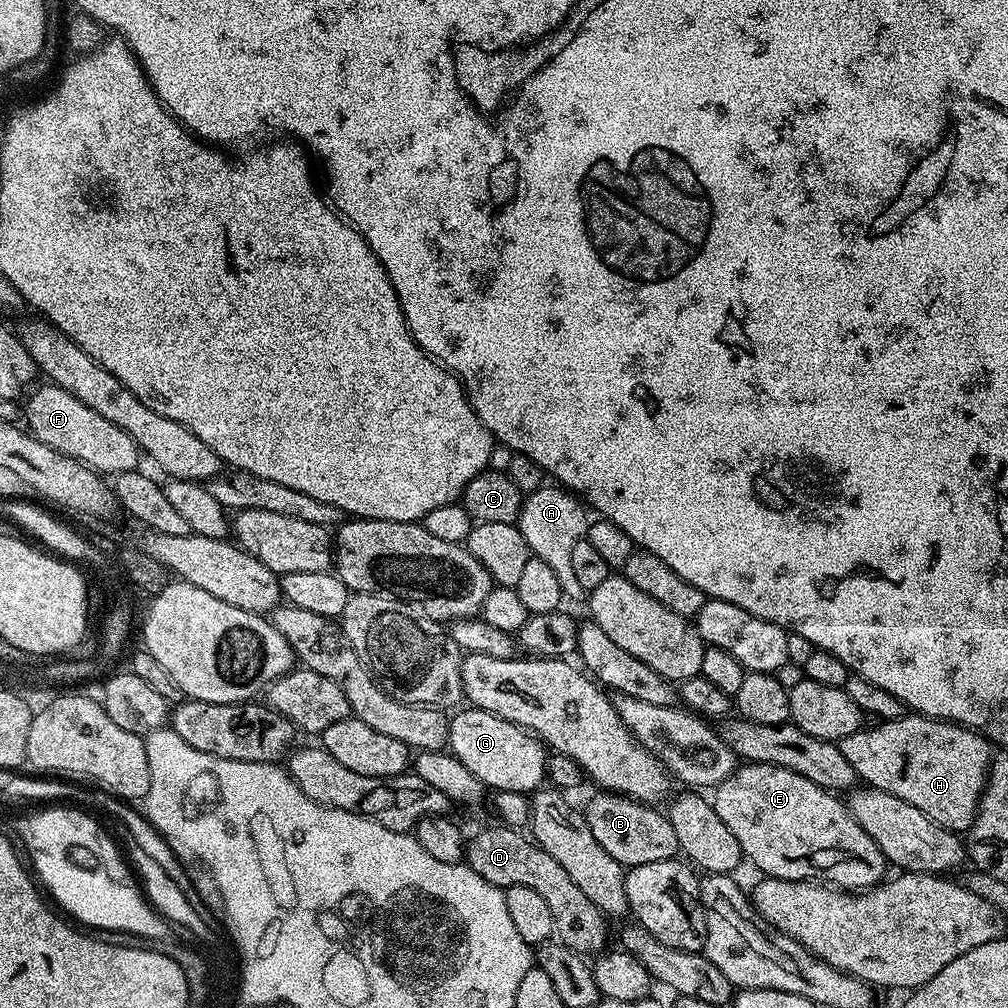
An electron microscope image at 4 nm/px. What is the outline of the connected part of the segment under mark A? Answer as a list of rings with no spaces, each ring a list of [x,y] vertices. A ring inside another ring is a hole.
[[[544,484],[529,493],[521,503],[517,516],[517,528],[526,539],[529,553],[542,558],[558,577],[559,585],[567,599],[581,600],[586,591],[578,583],[571,563],[572,549],[576,542],[587,535],[590,523],[583,503],[566,488],[556,484]]]

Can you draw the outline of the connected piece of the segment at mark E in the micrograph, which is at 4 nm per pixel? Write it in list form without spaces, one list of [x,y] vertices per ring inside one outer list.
[[[741,763],[732,775],[716,785],[711,801],[718,818],[722,818],[730,834],[738,838],[741,853],[754,861],[765,877],[823,882],[841,890],[867,890],[885,879],[886,861],[882,850],[878,850],[874,838],[858,826],[847,803],[835,791],[810,782],[810,778],[802,774],[794,774],[794,770],[773,764]]]

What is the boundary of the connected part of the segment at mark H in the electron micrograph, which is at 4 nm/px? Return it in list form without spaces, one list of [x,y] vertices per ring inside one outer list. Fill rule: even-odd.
[[[905,714],[902,718],[883,721],[873,728],[861,727],[860,731],[842,738],[838,743],[842,758],[854,766],[857,777],[867,787],[894,794],[894,798],[902,798],[902,802],[918,806],[926,818],[949,832],[964,834],[972,827],[994,759],[993,745],[987,736],[980,735],[976,729],[965,728],[963,724],[954,724],[950,720],[936,720],[932,716]]]

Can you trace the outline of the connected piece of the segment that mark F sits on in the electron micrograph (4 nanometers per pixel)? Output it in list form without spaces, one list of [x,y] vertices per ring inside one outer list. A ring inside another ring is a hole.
[[[42,384],[41,388],[33,387],[27,393],[28,405],[25,403],[22,408],[27,431],[35,436],[38,442],[76,459],[99,474],[135,472],[141,467],[142,451],[130,434],[102,418],[97,411],[90,410],[90,407],[83,405],[74,394],[67,393],[56,384]]]

